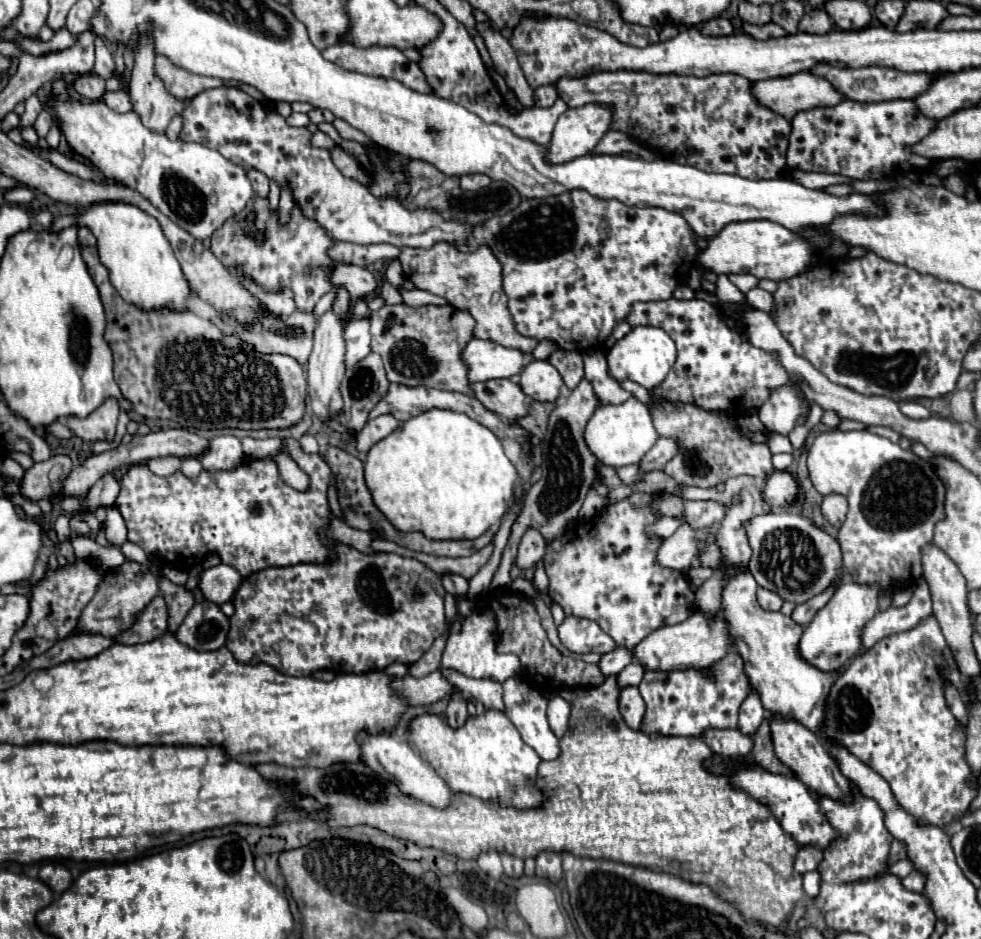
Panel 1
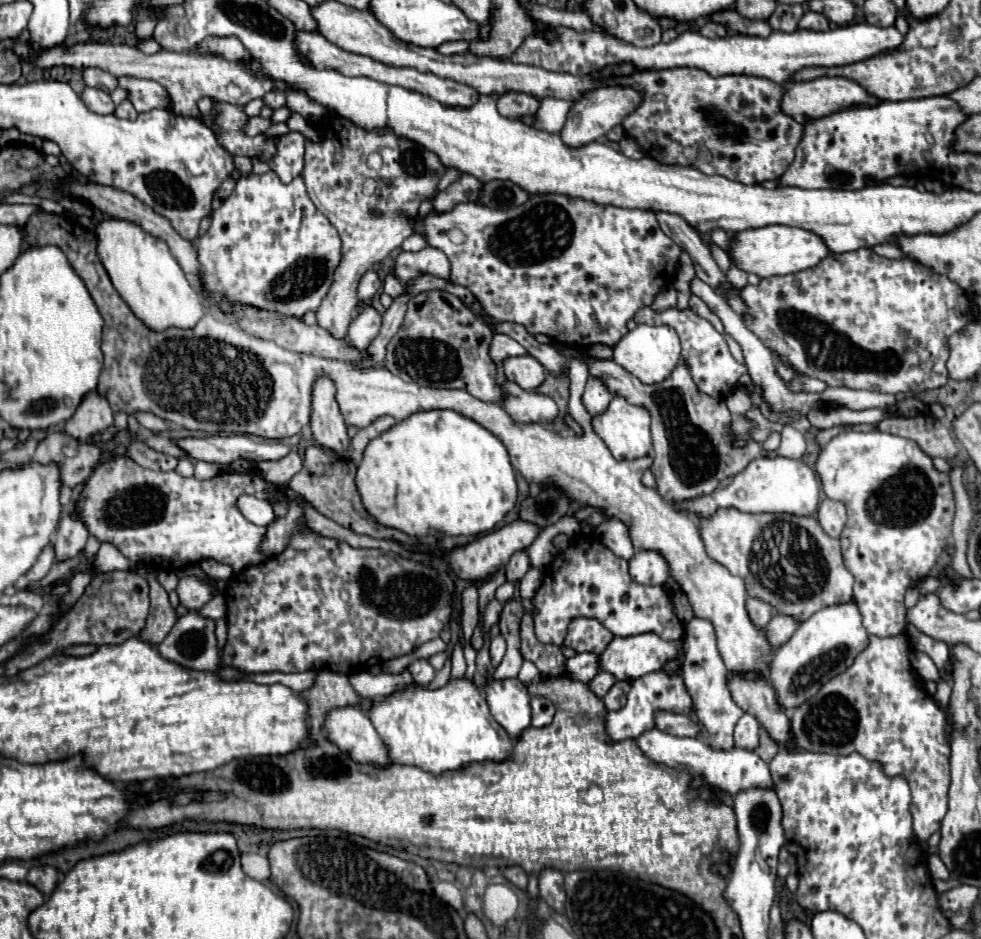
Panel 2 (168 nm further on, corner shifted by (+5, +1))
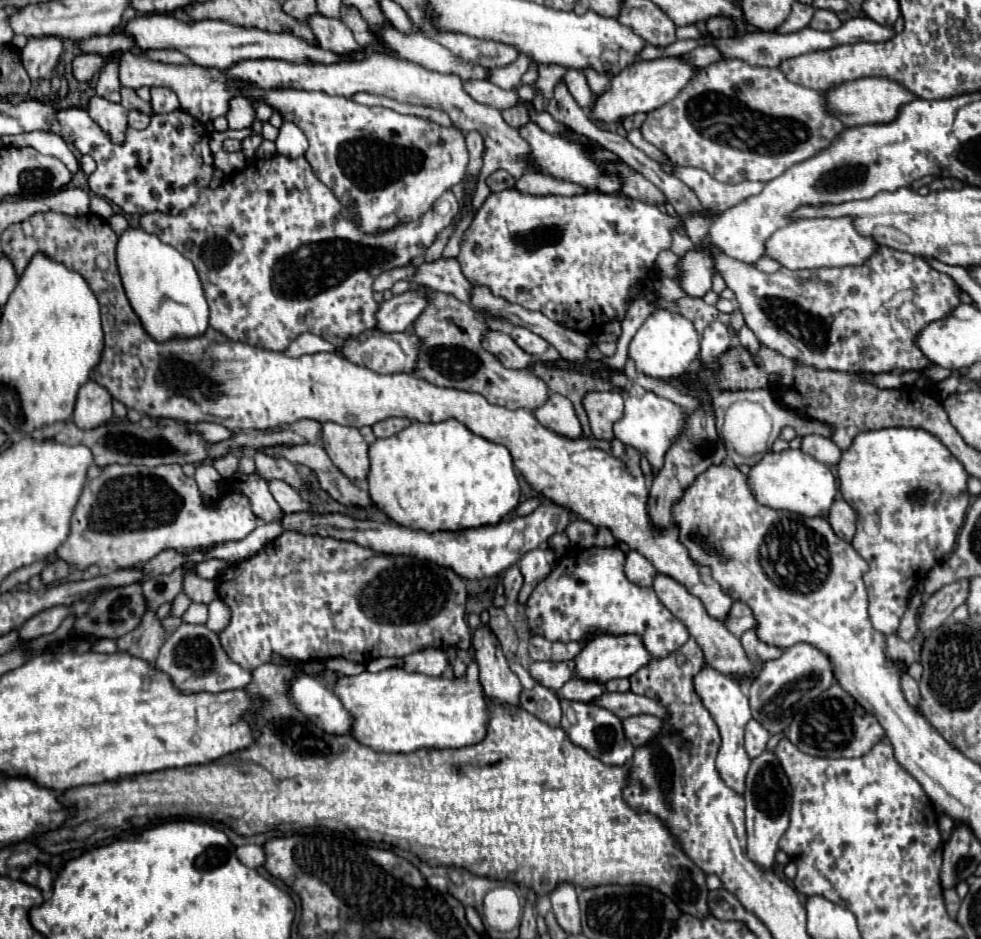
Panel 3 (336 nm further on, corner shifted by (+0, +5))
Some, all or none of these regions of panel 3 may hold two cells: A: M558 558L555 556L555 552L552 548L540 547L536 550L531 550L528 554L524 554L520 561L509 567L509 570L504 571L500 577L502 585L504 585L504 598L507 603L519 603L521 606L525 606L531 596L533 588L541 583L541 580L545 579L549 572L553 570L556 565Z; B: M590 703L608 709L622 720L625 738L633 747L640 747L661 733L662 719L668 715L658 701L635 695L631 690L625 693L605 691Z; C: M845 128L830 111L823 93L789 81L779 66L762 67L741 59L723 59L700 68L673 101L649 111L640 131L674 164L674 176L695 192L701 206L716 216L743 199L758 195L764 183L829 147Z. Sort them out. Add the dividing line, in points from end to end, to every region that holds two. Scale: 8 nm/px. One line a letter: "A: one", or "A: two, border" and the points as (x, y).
A: two, border (517, 563), (522, 577), (522, 584), (517, 593), (518, 601)
B: two, border (621, 719), (641, 713), (652, 714), (661, 719)
C: two, border (675, 166), (698, 167), (721, 182), (753, 180), (763, 184)

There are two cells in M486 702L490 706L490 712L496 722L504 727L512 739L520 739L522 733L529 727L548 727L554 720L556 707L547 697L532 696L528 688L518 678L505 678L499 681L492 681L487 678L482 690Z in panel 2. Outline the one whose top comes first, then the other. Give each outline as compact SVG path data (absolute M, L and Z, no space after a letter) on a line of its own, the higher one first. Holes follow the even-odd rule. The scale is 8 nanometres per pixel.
M487 678L482 690L490 712L496 722L504 727L512 739L520 739L532 726L532 694L518 678L492 681Z
M533 696L530 700L532 707L532 727L548 727L554 720L556 707L547 697Z

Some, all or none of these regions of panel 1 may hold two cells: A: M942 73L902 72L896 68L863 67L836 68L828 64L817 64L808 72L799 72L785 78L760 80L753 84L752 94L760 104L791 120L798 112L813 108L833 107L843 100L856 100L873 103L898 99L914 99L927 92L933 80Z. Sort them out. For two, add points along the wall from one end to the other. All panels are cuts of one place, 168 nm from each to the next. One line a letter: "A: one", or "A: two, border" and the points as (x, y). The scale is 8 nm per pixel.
A: two, border (810, 72), (826, 78), (846, 98)

